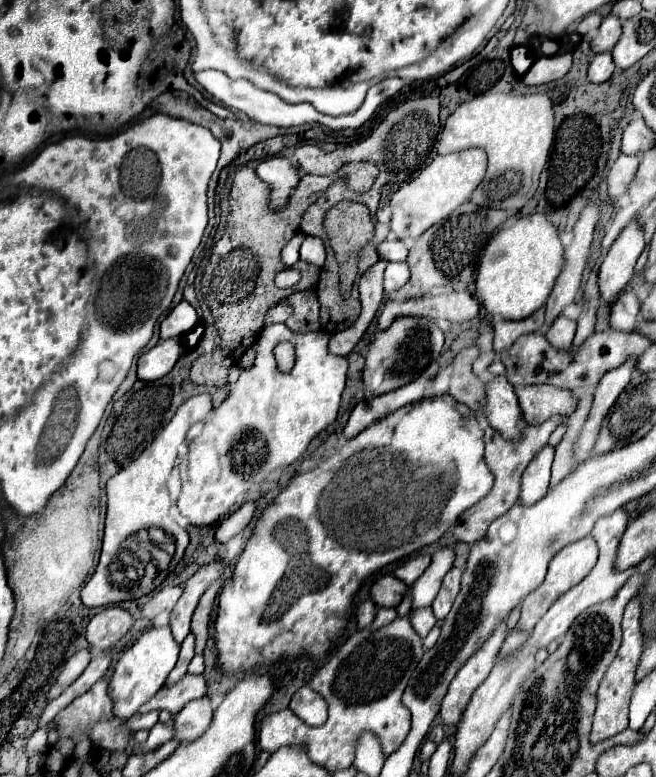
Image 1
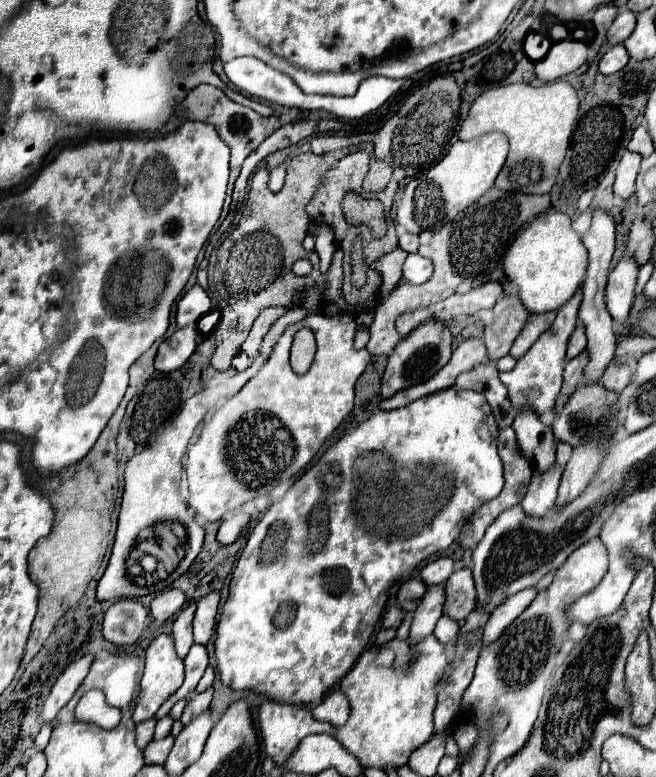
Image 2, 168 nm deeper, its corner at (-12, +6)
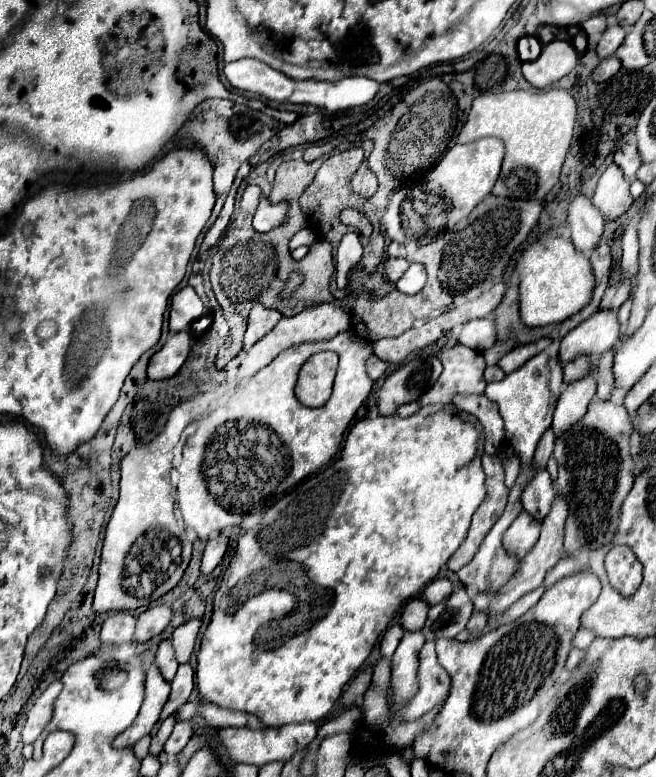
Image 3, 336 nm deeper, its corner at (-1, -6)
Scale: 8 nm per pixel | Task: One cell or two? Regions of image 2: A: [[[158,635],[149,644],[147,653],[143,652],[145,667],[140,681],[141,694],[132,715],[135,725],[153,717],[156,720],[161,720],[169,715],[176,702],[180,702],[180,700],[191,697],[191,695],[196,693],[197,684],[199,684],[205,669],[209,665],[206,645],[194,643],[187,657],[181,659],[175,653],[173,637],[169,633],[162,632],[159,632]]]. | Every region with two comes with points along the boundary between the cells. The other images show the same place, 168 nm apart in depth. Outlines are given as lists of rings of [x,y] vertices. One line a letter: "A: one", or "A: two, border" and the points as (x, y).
A: two, border (184, 659), (181, 685), (158, 708), (154, 716)

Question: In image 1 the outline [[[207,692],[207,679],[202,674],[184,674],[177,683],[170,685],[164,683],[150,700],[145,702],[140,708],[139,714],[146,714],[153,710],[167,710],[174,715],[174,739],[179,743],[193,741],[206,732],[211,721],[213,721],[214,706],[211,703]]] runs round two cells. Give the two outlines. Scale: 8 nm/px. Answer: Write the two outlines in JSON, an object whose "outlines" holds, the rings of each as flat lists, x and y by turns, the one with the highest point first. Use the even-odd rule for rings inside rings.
{"outlines":[[[184,674,177,683,164,683,150,700,140,708,139,714,146,714,153,710,167,710,172,715,181,712,188,702,202,698,207,692,207,679,202,674]],[[209,696,188,702,174,715,174,739,179,743,193,741,206,732,213,721,214,706]]]}

